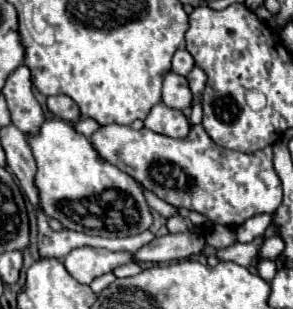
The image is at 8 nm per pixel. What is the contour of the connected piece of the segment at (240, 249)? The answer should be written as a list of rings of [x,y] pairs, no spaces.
[[[256,238],[256,240],[250,242],[250,244],[240,244],[240,242],[236,242],[236,244],[228,246],[228,248],[222,248],[222,250],[214,250],[212,246],[206,246],[204,252],[202,252],[202,256],[216,254],[220,260],[232,260],[232,262],[248,268],[250,262],[252,262],[252,258],[256,256],[260,244],[262,244],[262,238]]]

